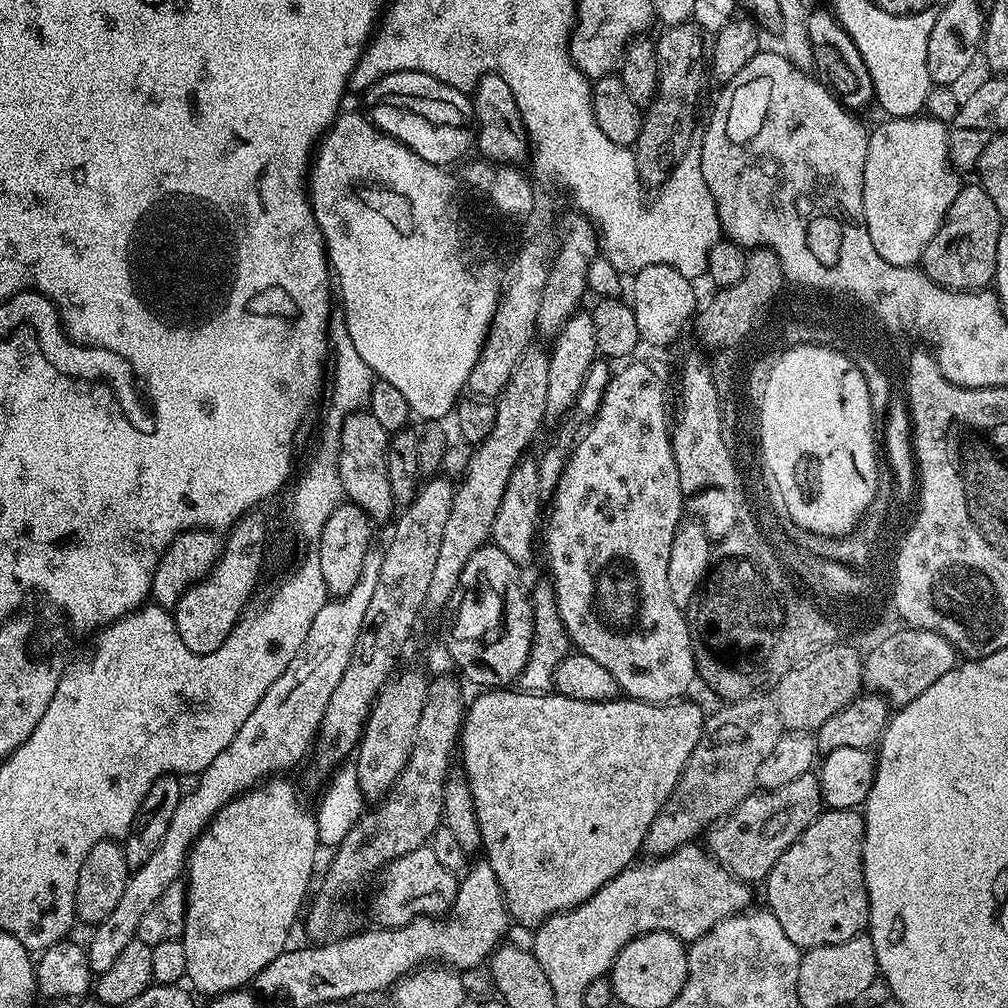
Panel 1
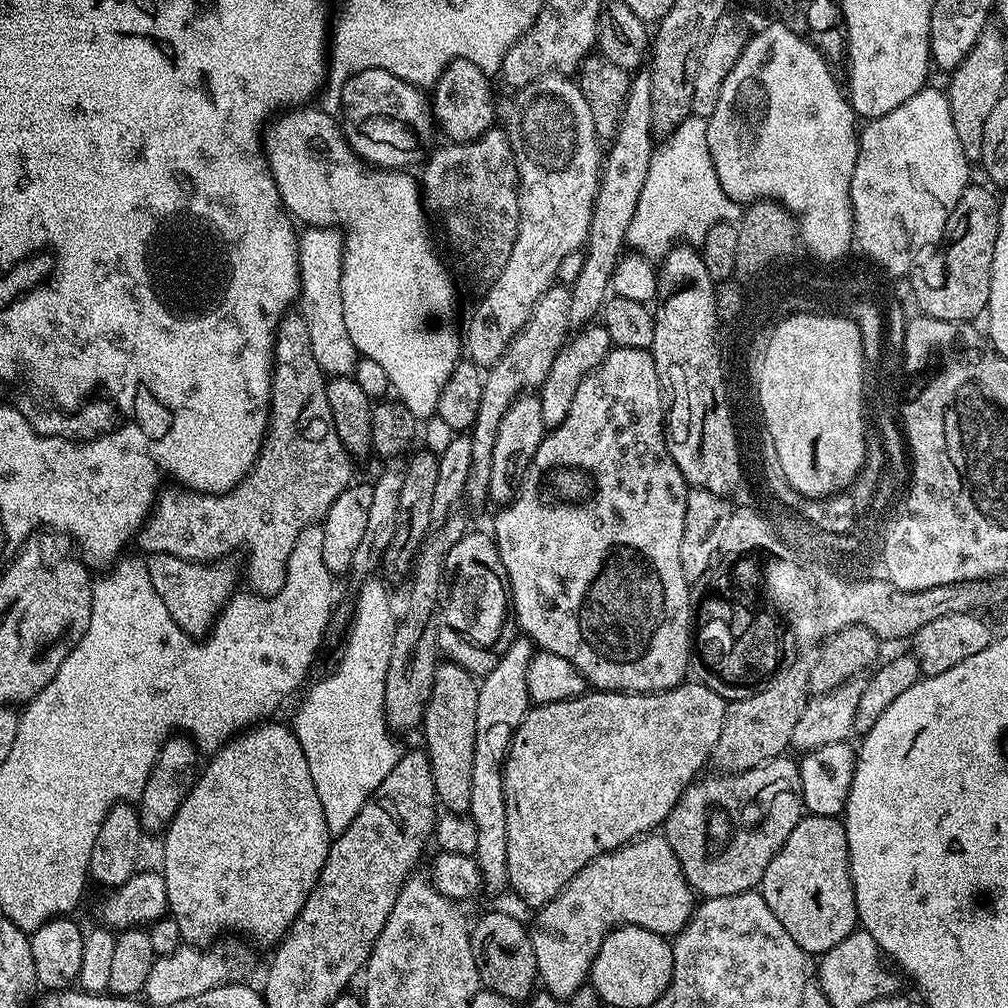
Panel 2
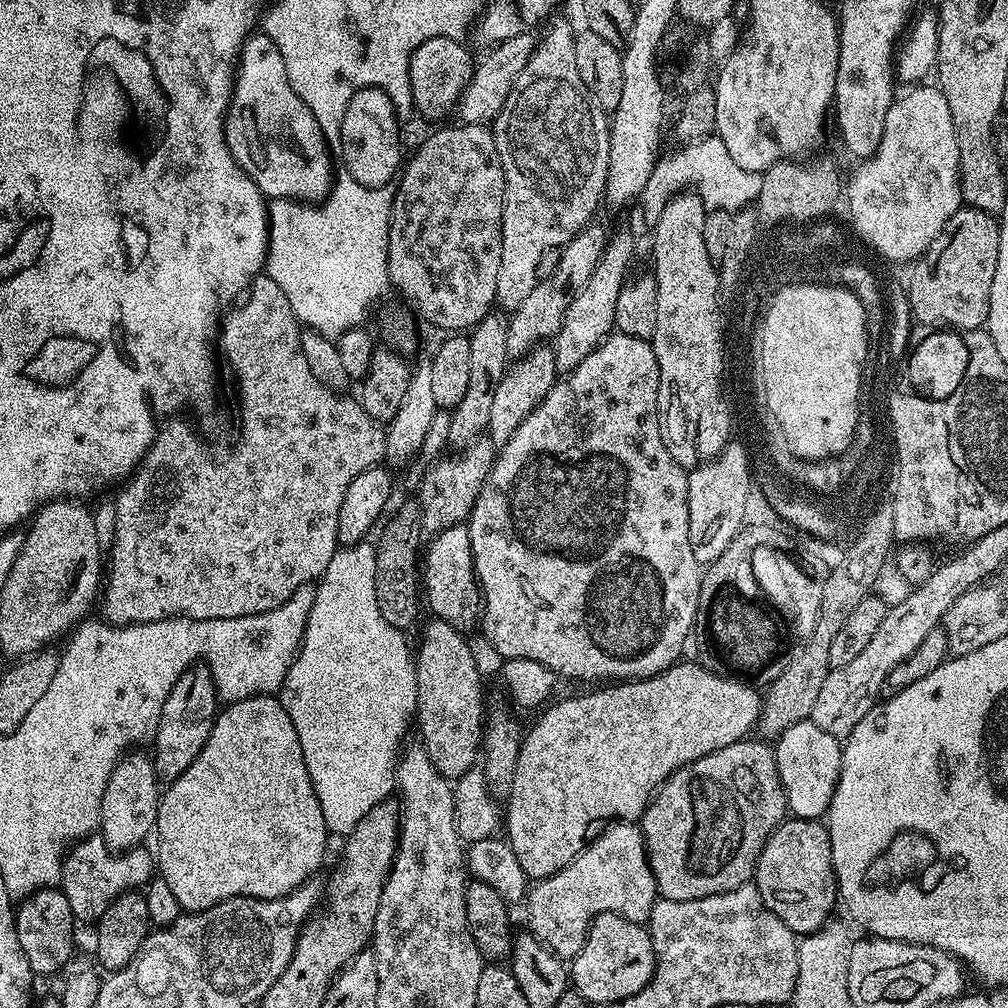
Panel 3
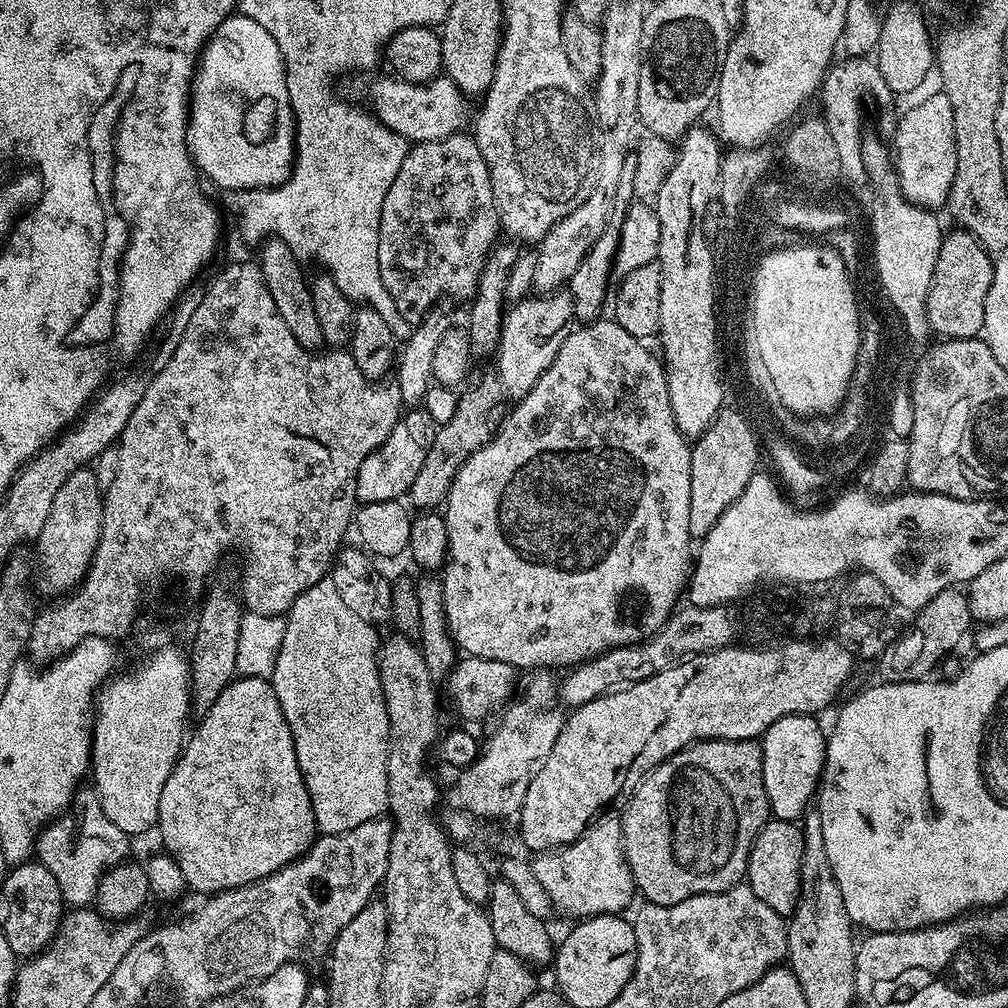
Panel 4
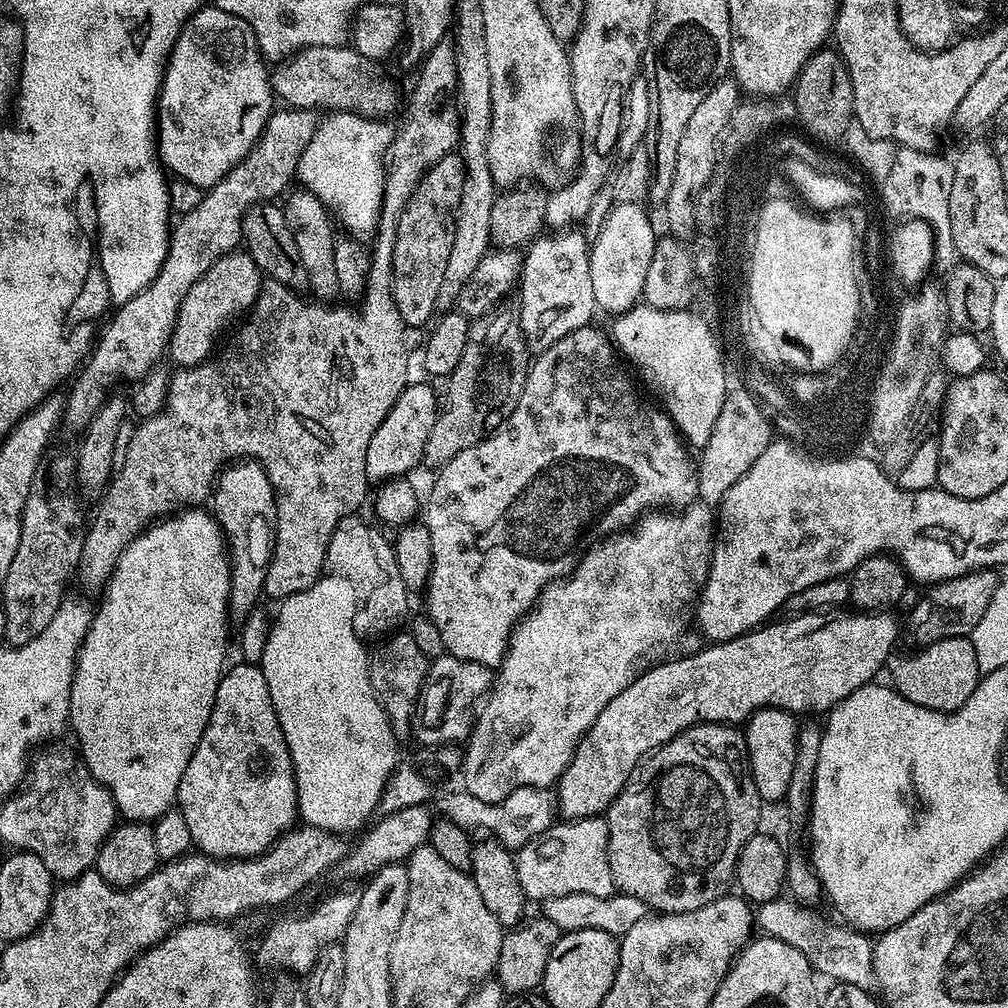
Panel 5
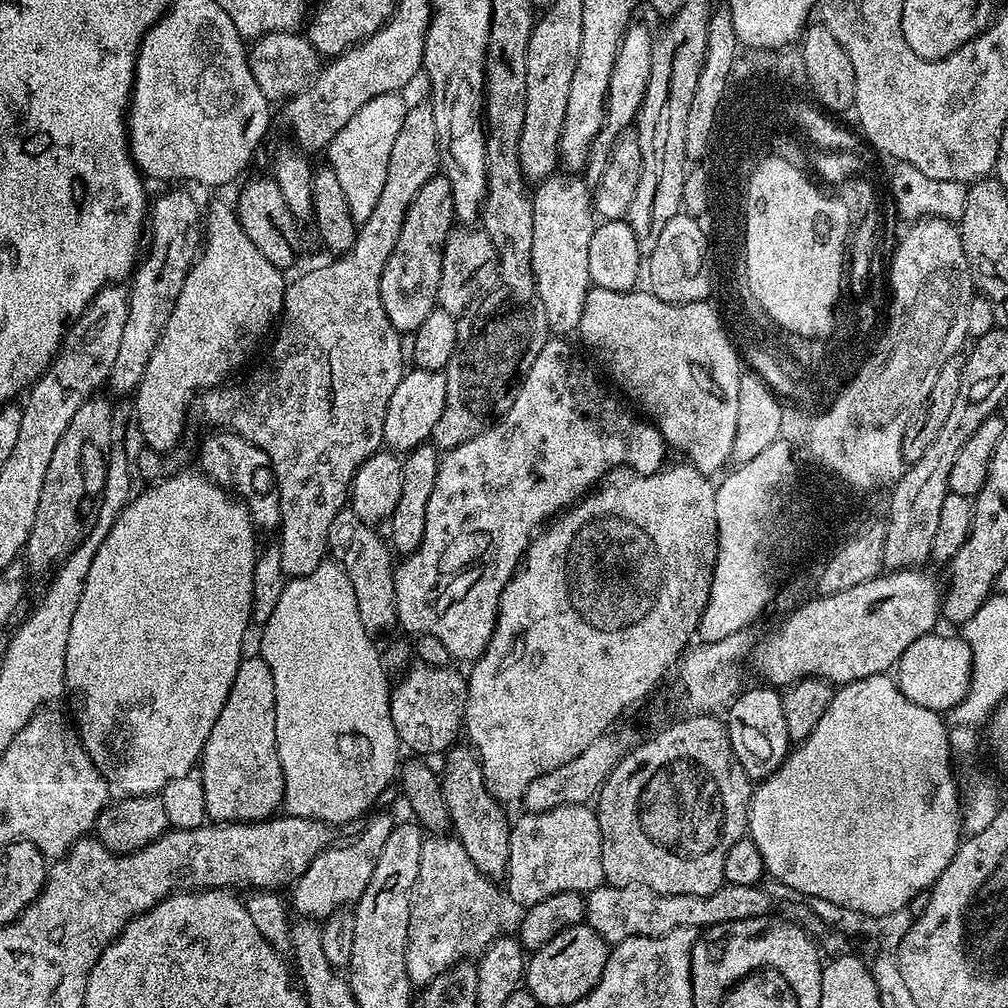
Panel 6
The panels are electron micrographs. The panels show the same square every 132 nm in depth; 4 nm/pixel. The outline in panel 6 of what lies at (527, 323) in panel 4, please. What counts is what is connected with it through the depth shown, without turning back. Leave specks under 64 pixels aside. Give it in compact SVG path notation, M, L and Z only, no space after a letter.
M553 174L548 177L547 180L539 181L535 185L534 191L531 193L532 197L532 213L534 214L534 246L530 250L530 258L532 259L532 277L536 280L536 295L540 298L540 307L543 308L544 312L548 315L549 325L556 328L557 333L568 334L571 330L579 329L580 319L582 318L583 307L586 306L586 298L590 288L593 287L592 278L590 276L590 265L589 265L589 251L590 251L590 240L591 236L594 234L598 220L594 215L594 209L592 207L592 192L590 191L588 185L585 184L585 181L581 179L579 175L576 174L564 174L568 176L560 176L561 174Z

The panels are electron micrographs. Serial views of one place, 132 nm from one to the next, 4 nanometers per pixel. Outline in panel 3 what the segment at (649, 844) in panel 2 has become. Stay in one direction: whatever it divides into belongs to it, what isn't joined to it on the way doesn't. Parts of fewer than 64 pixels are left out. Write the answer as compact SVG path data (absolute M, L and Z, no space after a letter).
M616 822L605 828L608 829L596 841L593 839L585 846L566 867L553 876L547 876L545 880L535 881L526 893L531 935L538 937L553 954L565 962L571 961L578 950L582 950L584 937L595 916L609 912L635 924L644 924L658 899L656 879L648 864L648 853L644 851L644 833L632 822Z

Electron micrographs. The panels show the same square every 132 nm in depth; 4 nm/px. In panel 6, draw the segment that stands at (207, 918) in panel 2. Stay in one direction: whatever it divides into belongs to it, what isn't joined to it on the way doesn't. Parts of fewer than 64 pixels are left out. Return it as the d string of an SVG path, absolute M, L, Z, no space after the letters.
M259 654L241 659L226 706L222 706L222 714L218 714L214 730L210 730L210 738L206 738L198 771L209 821L255 822L281 811L284 775L274 734L274 674L270 674L270 666Z

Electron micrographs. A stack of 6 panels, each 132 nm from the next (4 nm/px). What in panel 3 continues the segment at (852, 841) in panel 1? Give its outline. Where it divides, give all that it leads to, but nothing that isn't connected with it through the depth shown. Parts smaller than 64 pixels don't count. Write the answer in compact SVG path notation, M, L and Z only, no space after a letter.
M785 819L770 834L756 860L754 883L762 902L782 918L797 937L817 932L829 923L832 907L838 904L836 871L832 869L832 847L827 823L820 820Z

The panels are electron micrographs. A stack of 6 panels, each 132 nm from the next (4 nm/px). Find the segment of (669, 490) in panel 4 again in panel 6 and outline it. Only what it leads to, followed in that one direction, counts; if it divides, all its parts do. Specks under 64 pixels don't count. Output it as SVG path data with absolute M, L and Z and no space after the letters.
M549 338L546 346L542 346L538 358L534 358L534 366L530 366L530 370L524 376L524 381L520 384L518 394L514 398L514 406L510 406L507 414L500 417L482 434L462 442L462 446L447 449L441 455L438 478L434 478L434 490L430 490L430 502L426 502L426 534L422 534L422 546L418 546L418 550L414 550L414 554L403 557L395 565L394 598L396 599L396 619L399 627L404 627L406 631L412 632L411 634L438 638L438 642L442 642L442 646L446 646L448 655L453 661L474 662L486 650L496 629L496 615L500 613L502 590L506 590L510 578L516 574L516 569L520 567L524 559L528 545L541 531L545 522L551 521L561 512L571 508L577 500L587 496L608 473L613 472L616 468L627 468L633 472L651 474L659 472L661 468L665 467L664 455L669 455L670 449L664 442L664 435L656 429L656 425L651 420L643 415L635 416L627 408L629 405L615 391L613 391L614 393L608 392L607 386L602 381L596 380L595 370L564 340L567 339Z

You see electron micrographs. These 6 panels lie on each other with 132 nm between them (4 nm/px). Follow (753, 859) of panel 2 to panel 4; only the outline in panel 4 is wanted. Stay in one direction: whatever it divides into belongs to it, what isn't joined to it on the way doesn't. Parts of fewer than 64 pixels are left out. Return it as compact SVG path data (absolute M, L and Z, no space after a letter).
M698 740L689 744L681 752L676 752L669 758L656 765L636 785L634 791L627 797L628 805L620 816L620 834L624 846L624 857L630 866L632 881L636 883L637 893L649 904L661 904L670 906L682 902L686 898L694 898L698 894L710 894L711 892L725 892L733 888L735 884L745 879L748 870L750 850L763 830L764 825L770 819L768 811L768 799L766 798L766 782L762 778L762 754L763 747L756 740Z

